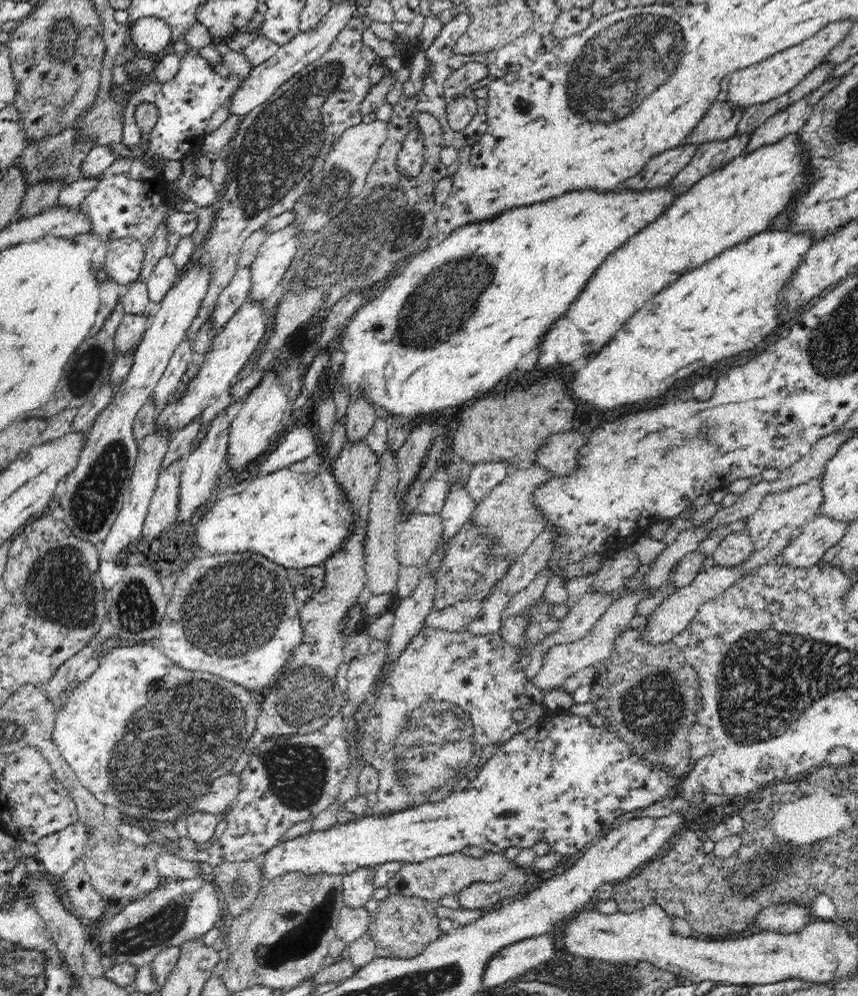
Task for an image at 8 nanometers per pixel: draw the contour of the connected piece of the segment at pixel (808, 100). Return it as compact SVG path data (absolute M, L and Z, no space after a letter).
M834 79L825 82L810 95L798 99L779 113L774 113L750 135L744 155L754 152L761 146L778 142L787 134L797 133L812 114L816 103L831 92L840 81L841 79Z

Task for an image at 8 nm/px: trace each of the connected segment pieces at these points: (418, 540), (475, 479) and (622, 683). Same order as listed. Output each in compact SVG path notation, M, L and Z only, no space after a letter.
M413 514L402 524L395 546L398 563L403 567L421 568L442 544L440 515Z
M508 461L476 463L464 485L473 500L479 503L514 469L516 466Z
M629 628L615 640L615 648L606 660L597 666L597 680L593 682L594 690L600 690L600 678L604 678L611 691L605 696L611 701L614 716L608 718L610 730L617 733L622 742L633 746L646 766L659 766L684 776L692 767L694 760L690 757L688 734L690 728L698 724L696 710L698 707L698 673L685 661L672 641L654 646L644 643L640 629Z

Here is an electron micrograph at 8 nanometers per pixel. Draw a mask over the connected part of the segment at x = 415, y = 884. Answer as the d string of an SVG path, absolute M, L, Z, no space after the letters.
M532 847L520 849L513 860L508 859L503 853L487 853L482 858L474 858L458 851L449 855L427 858L419 863L405 863L388 879L385 886L390 895L402 894L431 902L432 900L440 900L446 894L456 896L464 887L473 882L497 881L512 869L514 864L518 867L532 866L536 856L537 854Z

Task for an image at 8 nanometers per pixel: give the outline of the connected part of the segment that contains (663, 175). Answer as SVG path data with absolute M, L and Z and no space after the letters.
M698 143L680 144L654 156L640 169L638 176L632 176L624 182L624 188L644 190L667 186L668 182L691 162L698 147Z

